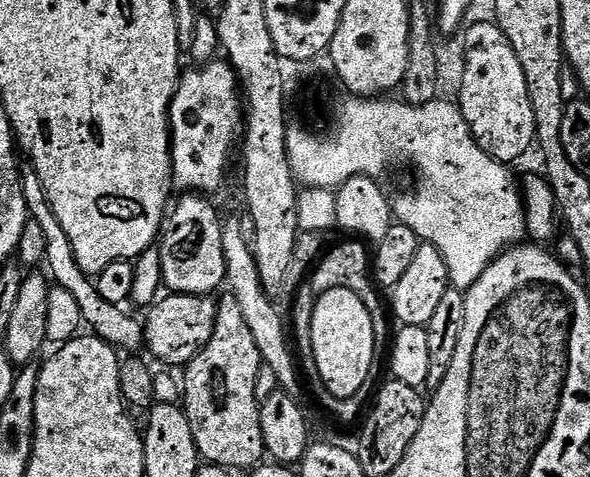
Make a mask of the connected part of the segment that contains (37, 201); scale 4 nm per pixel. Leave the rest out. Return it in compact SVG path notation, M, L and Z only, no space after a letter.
M32 168L26 169L23 174L25 184L25 199L29 208L29 216L32 221L37 222L43 228L43 236L47 239L47 252L45 253L45 262L49 266L48 273L51 275L52 281L58 286L67 288L67 292L71 292L71 296L75 296L75 300L79 303L79 310L83 312L83 323L89 326L96 337L108 342L114 348L120 348L125 352L137 352L143 346L143 322L139 317L132 318L128 314L128 309L120 306L112 306L107 304L107 300L103 300L103 296L99 296L99 288L96 281L79 264L79 260L75 256L75 248L71 244L71 240L67 236L67 232L63 232L63 224L59 224L59 216L55 216L55 212L49 203L47 192L43 188L43 184L39 180L39 176Z

